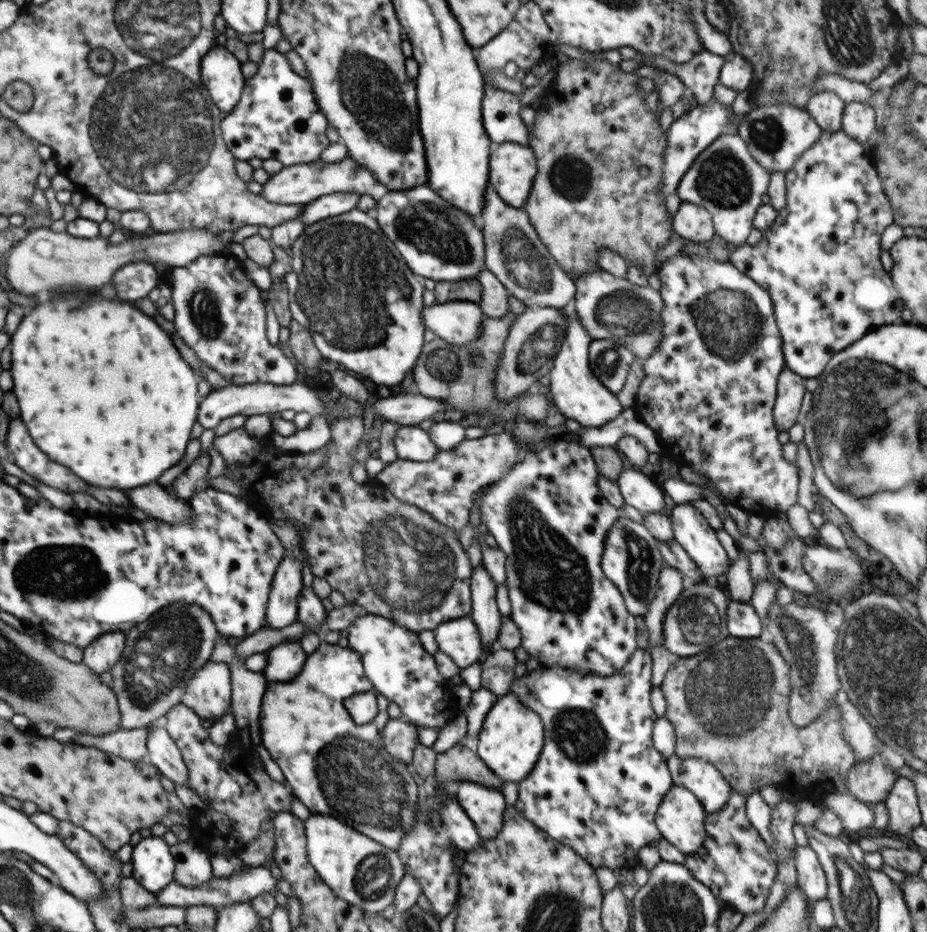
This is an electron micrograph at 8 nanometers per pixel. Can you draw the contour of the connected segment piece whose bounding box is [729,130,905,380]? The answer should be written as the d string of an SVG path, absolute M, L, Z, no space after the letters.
M823 130L816 144L806 150L802 156L799 156L794 166L785 173L786 206L782 210L778 210L774 224L769 226L768 230L763 231L762 240L756 246L744 244L738 248L731 248L729 262L769 292L771 301L773 302L777 327L781 334L785 366L804 380L820 376L826 368L828 361L837 352L854 344L854 342L860 340L866 333L874 332L878 327L884 326L884 324L896 323L896 320L901 321L900 315L905 308L904 301L900 298L891 279L891 274L882 267L882 263L880 262L880 237L884 230L893 223L894 210L891 207L888 196L884 192L883 182L877 168L866 156L866 148L867 144L850 138L842 130Z

